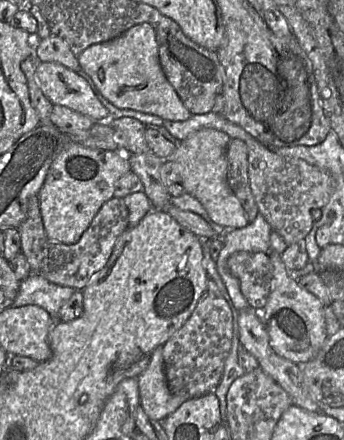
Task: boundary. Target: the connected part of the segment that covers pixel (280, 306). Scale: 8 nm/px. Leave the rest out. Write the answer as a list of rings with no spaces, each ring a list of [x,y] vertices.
[[[270,250],[266,253],[271,263],[271,291],[262,310],[261,319],[269,336],[269,344],[280,357],[296,364],[312,360],[328,339],[324,305],[312,293],[302,288],[286,270],[281,254]]]

